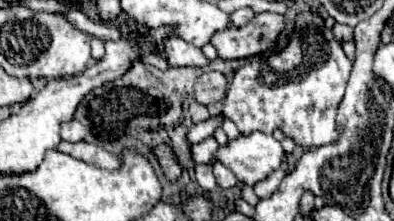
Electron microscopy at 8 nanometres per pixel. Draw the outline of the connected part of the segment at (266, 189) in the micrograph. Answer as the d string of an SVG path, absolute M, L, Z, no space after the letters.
M286 156L284 157L278 170L274 171L274 173L270 173L264 181L258 181L258 183L254 185L254 193L256 193L258 197L270 197L270 195L278 189L278 185L280 185L282 179L287 173L288 162Z

